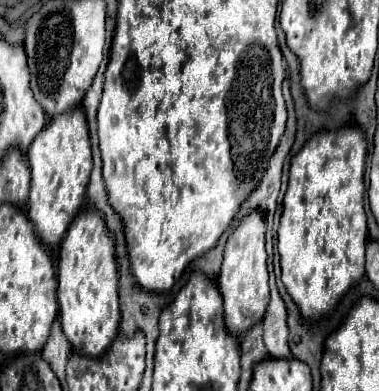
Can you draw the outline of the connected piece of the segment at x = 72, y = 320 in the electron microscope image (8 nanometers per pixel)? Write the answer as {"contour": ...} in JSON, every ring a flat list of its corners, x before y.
{"contour":[[83,211,71,223,63,243,57,269,57,301,63,333,79,355,97,357,119,333,119,273,113,239,97,211]]}

